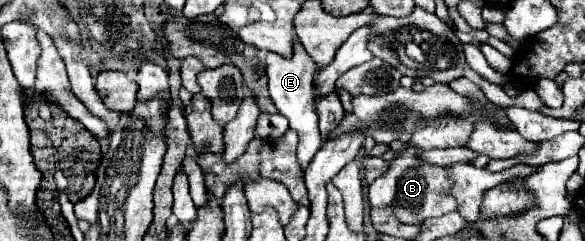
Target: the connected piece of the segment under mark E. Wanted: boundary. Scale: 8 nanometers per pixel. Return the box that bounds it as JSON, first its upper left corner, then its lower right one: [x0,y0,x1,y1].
[265,41,323,171]

